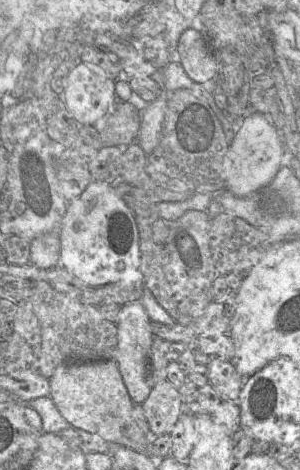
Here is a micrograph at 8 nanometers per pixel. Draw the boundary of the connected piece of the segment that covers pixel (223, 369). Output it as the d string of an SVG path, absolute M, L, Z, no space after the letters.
M216 357L206 366L209 383L221 400L238 402L245 378L237 372L233 362Z

